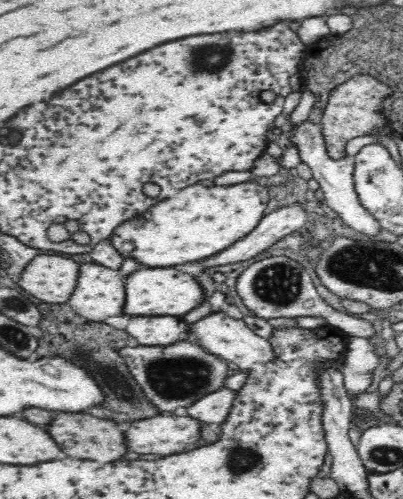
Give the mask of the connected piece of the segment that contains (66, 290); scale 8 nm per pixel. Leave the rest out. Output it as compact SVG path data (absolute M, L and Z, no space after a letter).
M41 252L25 270L19 286L47 304L69 302L79 286L81 264L71 258Z

